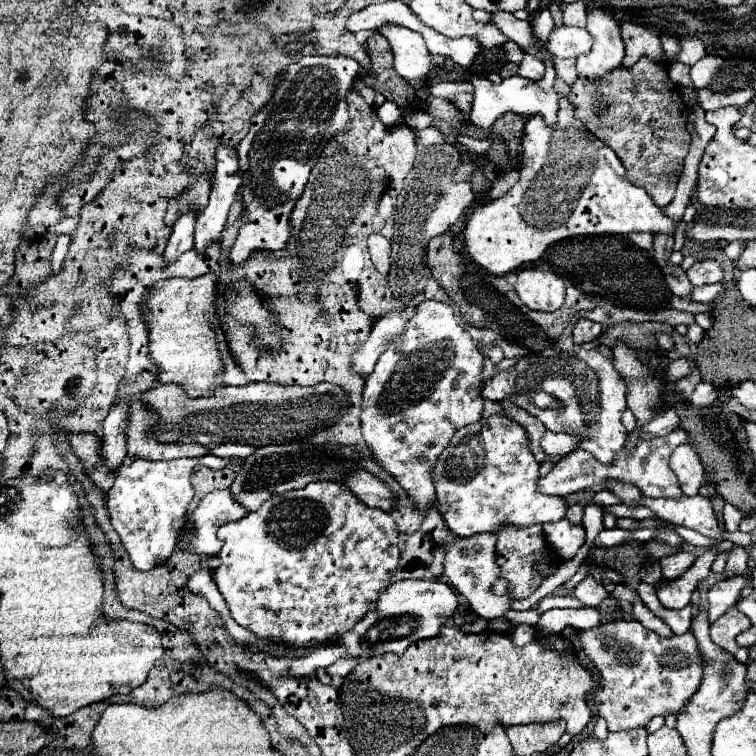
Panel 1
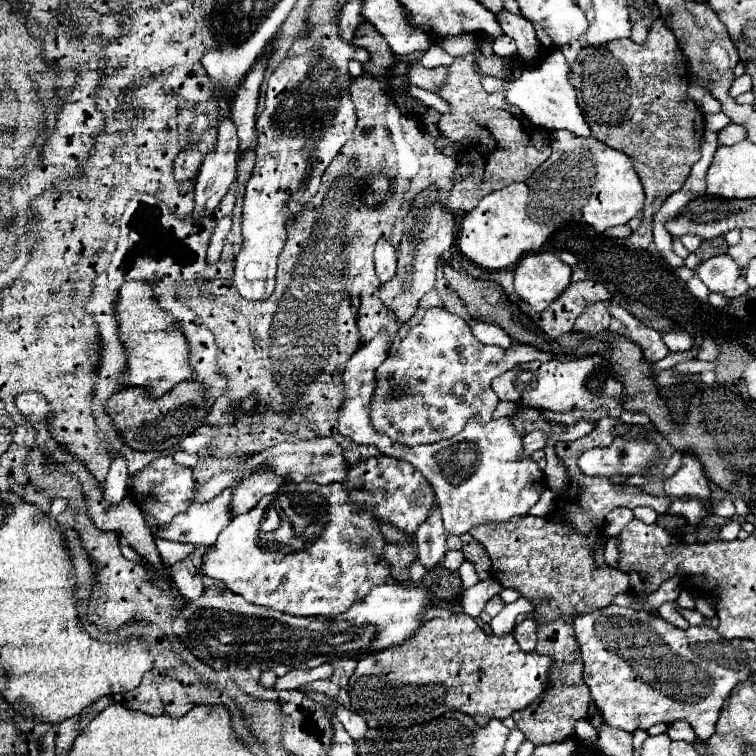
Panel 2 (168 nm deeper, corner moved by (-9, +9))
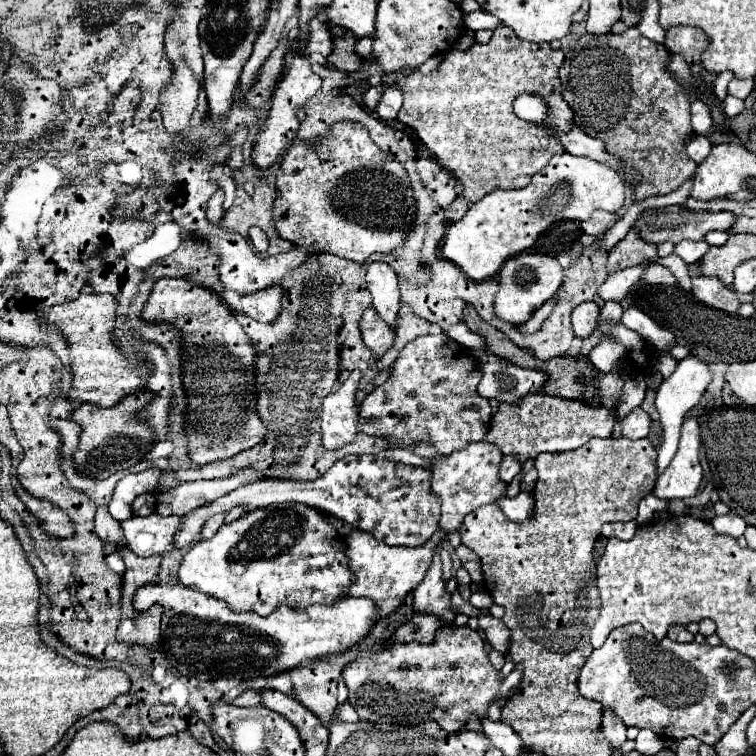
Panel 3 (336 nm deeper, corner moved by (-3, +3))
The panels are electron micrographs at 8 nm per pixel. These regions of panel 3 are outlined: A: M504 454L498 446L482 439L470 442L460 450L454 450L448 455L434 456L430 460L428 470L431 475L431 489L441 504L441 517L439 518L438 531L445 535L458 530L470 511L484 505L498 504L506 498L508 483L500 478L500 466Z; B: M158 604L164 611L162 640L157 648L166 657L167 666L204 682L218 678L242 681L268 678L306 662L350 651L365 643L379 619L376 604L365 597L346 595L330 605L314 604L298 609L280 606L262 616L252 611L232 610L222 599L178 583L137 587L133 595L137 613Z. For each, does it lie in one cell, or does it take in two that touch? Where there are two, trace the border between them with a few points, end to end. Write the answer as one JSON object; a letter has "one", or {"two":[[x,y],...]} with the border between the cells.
{"A":"one","B":"one"}

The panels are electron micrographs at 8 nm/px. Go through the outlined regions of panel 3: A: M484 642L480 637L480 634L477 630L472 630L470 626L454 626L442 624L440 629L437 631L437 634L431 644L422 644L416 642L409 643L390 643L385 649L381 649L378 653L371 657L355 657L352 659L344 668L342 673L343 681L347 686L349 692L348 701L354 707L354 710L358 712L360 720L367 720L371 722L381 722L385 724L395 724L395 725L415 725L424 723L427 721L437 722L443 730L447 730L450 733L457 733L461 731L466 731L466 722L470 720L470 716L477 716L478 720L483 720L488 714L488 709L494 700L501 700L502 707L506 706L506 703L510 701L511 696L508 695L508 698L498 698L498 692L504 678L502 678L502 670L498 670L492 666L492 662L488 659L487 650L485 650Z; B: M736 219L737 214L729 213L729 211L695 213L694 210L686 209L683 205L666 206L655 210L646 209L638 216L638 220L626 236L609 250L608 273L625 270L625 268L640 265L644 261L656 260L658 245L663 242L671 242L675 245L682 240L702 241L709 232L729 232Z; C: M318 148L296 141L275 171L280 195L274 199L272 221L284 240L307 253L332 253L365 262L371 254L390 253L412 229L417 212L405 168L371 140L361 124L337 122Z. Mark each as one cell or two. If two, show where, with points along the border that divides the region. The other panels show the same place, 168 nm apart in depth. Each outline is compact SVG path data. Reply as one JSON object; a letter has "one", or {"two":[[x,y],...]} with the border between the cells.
{"A":"one","B":{"two":[[633,227],[640,236],[657,245]]},"C":"one"}

